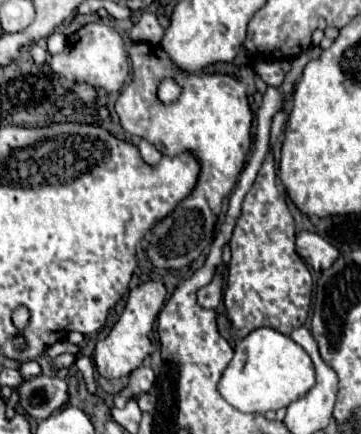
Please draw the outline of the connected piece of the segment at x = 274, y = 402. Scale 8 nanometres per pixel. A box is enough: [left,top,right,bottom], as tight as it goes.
[217,328,315,412]

